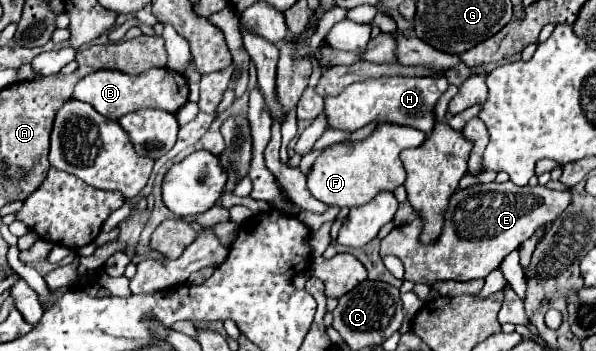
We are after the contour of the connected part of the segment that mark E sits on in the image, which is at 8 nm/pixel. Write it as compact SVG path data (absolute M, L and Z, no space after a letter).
M488 182L474 184L472 188L458 190L448 206L444 232L436 244L424 246L420 244L420 218L410 224L394 228L380 246L380 256L394 254L402 260L406 274L404 278L410 282L422 282L432 286L438 280L458 280L468 282L474 278L486 278L500 262L516 250L522 242L526 242L540 226L552 224L572 202L570 190L558 192L548 190L544 186L516 186L512 182Z

